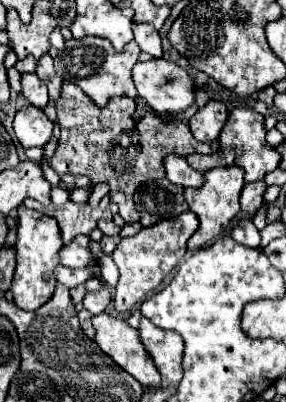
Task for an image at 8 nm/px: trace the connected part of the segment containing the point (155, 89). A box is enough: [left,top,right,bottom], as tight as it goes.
[133,58,195,114]

